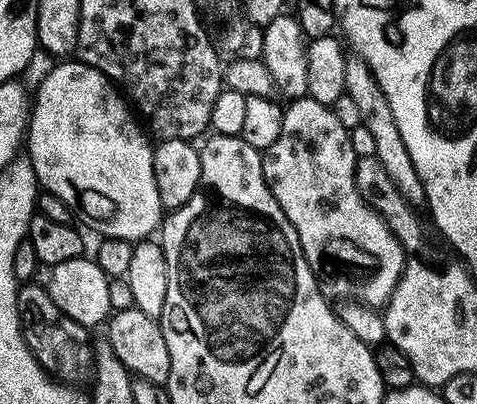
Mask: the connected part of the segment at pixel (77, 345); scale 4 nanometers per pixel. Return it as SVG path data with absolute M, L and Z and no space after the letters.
M26 281L19 286L16 297L18 323L22 327L22 340L34 355L42 370L66 385L78 385L91 378L92 346L86 341L87 328L72 321L52 301L49 290L38 281Z

